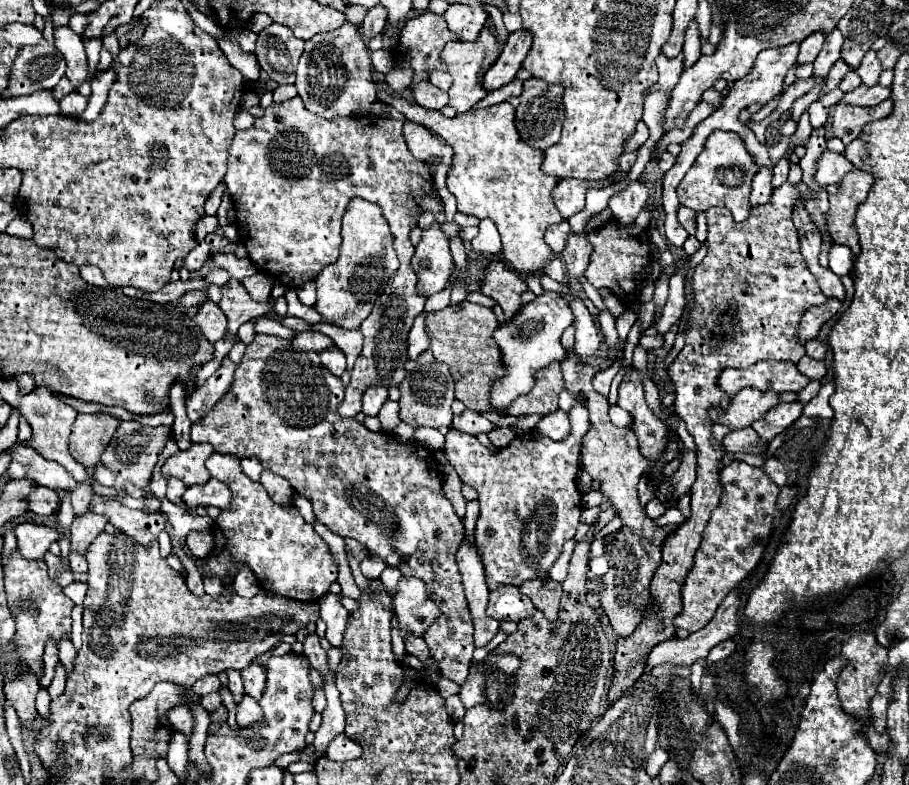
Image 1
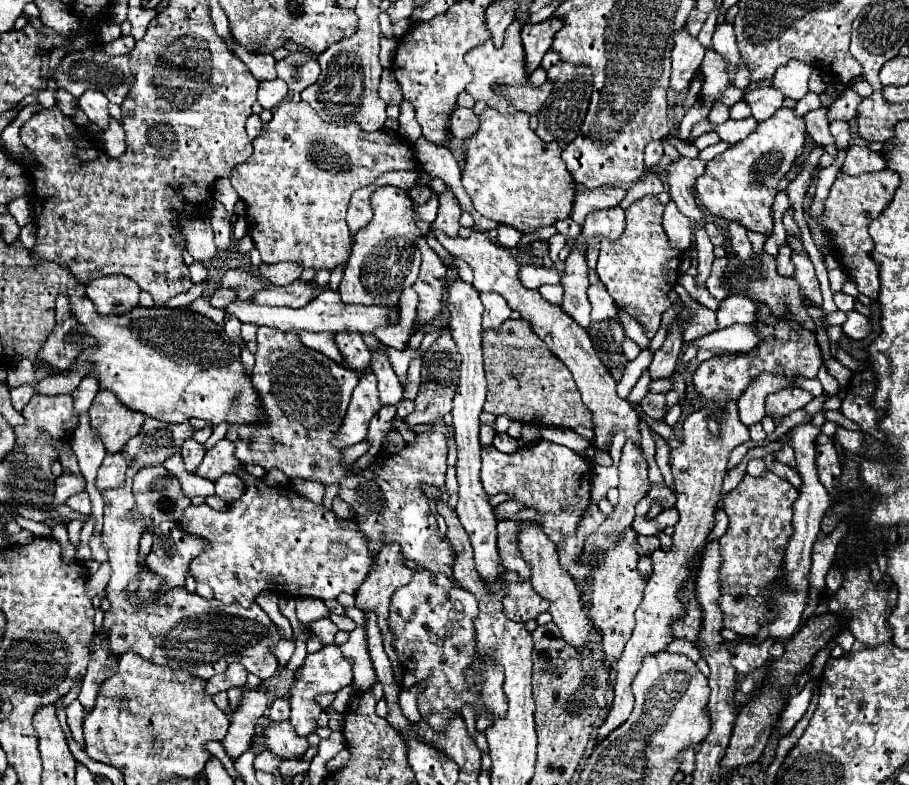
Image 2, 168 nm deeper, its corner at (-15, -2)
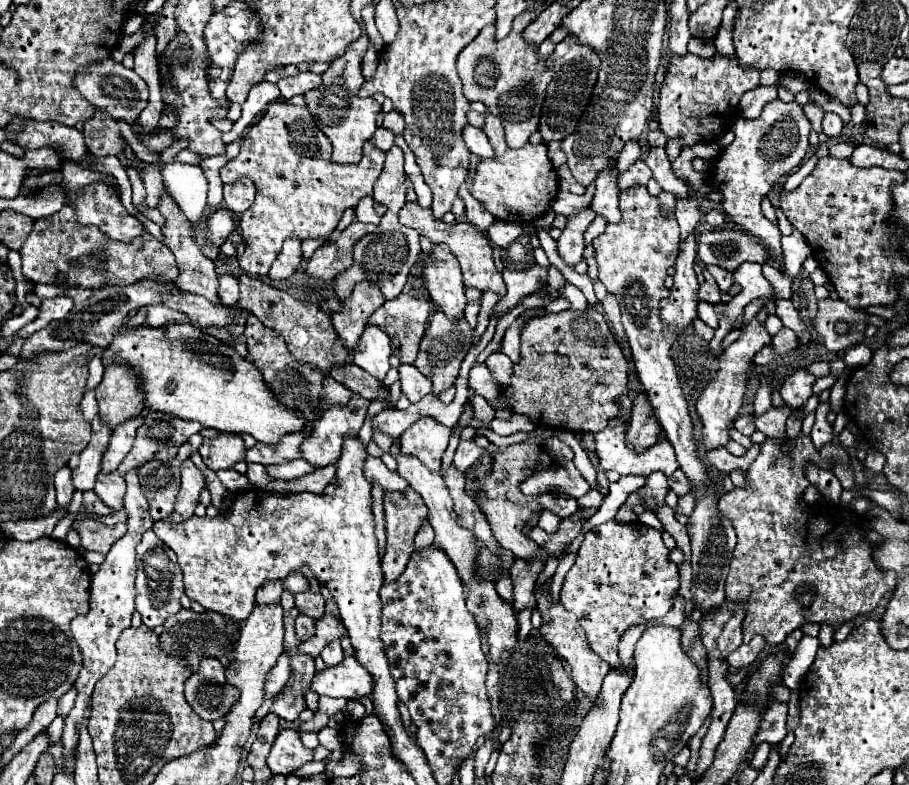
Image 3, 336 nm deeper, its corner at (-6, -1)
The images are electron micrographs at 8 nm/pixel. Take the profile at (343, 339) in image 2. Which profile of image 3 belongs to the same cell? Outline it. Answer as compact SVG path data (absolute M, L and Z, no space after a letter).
M360 282L358 286L354 286L350 298L340 302L342 302L342 310L338 310L338 314L332 314L332 324L338 336L342 338L342 342L346 344L346 348L352 350L360 334L364 332L370 314L376 308L380 308L386 302L386 298L380 286L372 282Z

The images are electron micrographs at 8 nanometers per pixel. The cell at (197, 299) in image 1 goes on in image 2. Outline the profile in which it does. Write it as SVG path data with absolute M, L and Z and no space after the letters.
M219 287L213 297L211 297L211 305L217 307L217 309L225 309L231 301L235 301L235 291L233 289L223 289Z

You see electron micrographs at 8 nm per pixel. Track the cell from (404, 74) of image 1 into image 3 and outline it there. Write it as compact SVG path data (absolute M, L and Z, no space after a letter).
M392 110L392 112L388 112L388 114L384 116L382 128L390 130L390 132L394 132L394 134L402 134L402 132L404 132L404 120L402 120L402 116L398 116L396 110Z

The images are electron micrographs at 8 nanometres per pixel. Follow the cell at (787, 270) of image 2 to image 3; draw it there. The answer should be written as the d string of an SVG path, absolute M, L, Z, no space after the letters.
M780 98L768 102L756 120L738 118L732 124L734 142L726 146L720 156L716 158L714 166L710 168L710 182L714 192L724 194L724 212L746 232L760 238L776 256L780 266L784 266L782 260L782 248L780 248L780 230L774 222L766 220L766 216L760 210L760 200L768 190L774 186L774 182L792 172L796 166L802 164L806 152L808 152L808 134L810 134L810 122L804 116L804 110L796 102L782 102Z

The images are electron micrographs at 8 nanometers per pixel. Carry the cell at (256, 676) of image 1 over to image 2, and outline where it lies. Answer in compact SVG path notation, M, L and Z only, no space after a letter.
M275 697L269 705L269 717L273 721L285 721L289 719L289 697Z

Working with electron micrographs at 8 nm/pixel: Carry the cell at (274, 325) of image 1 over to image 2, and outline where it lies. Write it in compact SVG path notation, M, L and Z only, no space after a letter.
M299 331L299 339L305 347L311 347L323 355L327 355L329 359L341 363L341 353L333 341L331 333L309 333L309 331Z

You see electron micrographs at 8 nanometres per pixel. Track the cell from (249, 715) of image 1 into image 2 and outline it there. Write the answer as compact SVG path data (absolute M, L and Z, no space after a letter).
M265 717L265 723L261 725L261 737L265 745L283 759L301 759L303 753L309 749L307 739L299 737L289 721L275 723Z

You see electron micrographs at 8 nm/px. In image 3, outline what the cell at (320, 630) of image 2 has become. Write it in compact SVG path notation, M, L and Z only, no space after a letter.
M308 588L304 592L296 592L294 596L296 596L296 608L302 614L306 614L314 620L320 620L324 616L324 598L318 592L314 592L312 588Z

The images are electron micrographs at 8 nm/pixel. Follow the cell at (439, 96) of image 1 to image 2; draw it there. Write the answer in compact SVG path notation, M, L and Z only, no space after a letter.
M457 105L455 111L451 111L449 115L449 131L457 139L465 139L467 135L475 133L475 129L477 129L477 115L471 109Z

